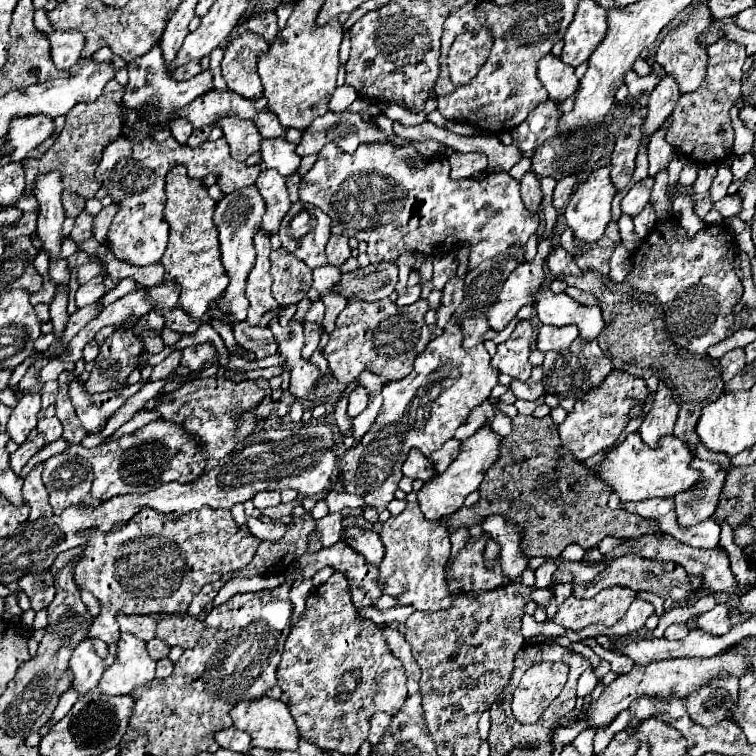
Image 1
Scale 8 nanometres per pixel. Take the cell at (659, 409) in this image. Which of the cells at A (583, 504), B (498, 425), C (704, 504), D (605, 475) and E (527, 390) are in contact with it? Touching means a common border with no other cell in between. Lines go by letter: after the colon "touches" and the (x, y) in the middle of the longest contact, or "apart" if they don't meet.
A: apart
B: apart
C: apart
D: touches (652, 445)
E: apart

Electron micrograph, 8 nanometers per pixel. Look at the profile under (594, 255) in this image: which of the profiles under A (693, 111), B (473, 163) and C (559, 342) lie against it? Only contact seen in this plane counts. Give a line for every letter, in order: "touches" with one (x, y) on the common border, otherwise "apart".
A: apart
B: apart
C: apart

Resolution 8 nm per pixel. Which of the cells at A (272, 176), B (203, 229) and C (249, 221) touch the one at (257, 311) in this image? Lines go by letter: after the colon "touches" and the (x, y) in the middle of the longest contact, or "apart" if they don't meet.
A: touches (265, 231)
B: apart
C: touches (250, 272)

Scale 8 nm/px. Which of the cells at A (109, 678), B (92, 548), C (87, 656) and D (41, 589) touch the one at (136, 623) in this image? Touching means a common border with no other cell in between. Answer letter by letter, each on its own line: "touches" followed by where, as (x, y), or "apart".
A: touches (135, 635)
B: touches (132, 614)
C: apart
D: apart

